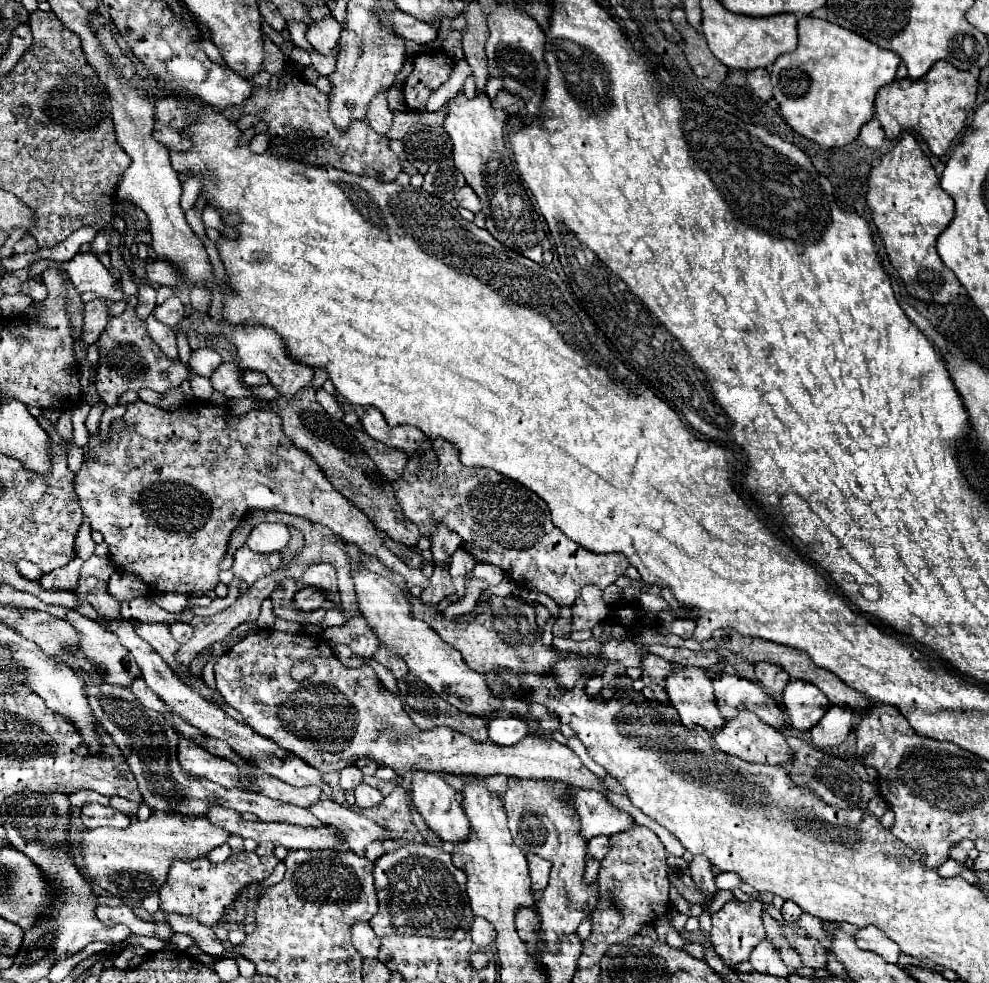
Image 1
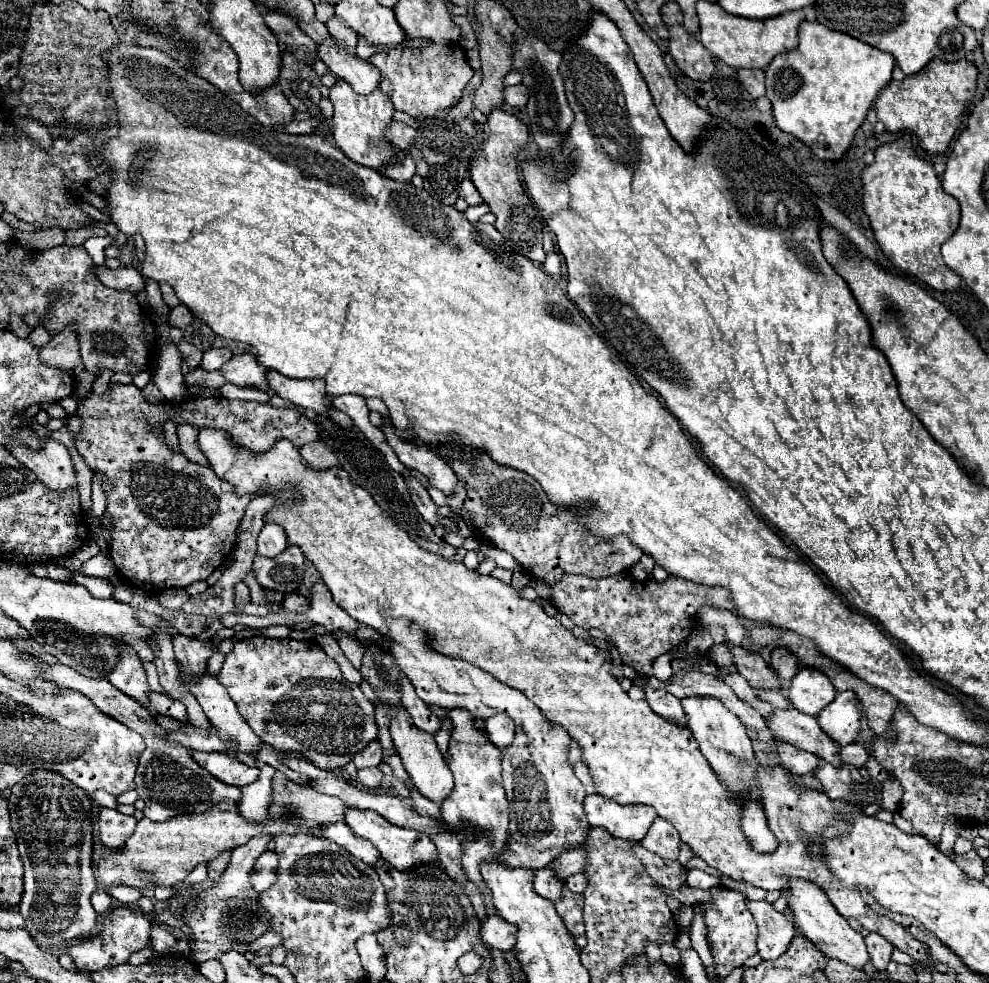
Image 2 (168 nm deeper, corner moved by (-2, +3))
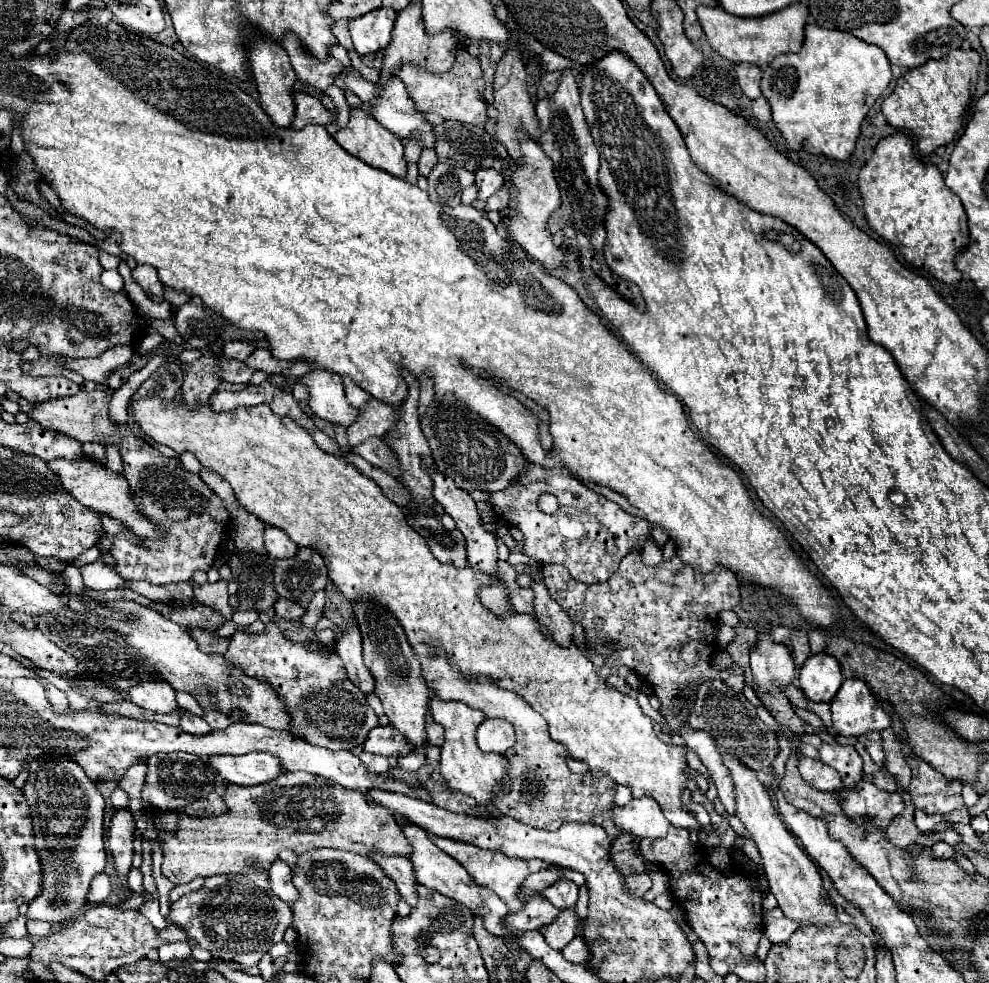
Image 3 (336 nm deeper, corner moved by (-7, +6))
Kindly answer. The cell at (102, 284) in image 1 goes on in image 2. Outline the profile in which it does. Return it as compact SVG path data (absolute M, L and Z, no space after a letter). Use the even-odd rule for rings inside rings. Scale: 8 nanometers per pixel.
M96 267L94 273L106 287L112 287L118 291L130 291L130 293L138 295L146 287L144 277L134 267L118 267L118 269Z

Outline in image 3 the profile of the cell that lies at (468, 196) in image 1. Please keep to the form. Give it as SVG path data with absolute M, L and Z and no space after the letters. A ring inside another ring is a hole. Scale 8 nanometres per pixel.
M479 168L475 172L475 186L477 186L477 198L479 200L487 200L493 192L503 188L503 184L505 184L505 178L495 168L487 168L487 170Z

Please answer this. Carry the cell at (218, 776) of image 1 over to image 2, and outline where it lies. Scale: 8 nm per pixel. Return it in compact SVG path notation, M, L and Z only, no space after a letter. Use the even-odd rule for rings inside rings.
M192 751L192 757L206 769L210 775L216 775L222 783L234 785L234 787L244 787L252 783L258 777L258 767L240 763L240 759L234 759L234 755L228 753L200 753Z

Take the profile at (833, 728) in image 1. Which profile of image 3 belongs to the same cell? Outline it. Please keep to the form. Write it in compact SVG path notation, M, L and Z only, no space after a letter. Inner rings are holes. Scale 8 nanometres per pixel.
M845 680L831 700L833 728L841 736L861 736L873 730L889 728L887 712L877 704L863 680Z

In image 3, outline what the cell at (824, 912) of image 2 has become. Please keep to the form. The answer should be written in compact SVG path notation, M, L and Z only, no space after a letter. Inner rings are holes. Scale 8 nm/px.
M721 752L723 764L727 766L733 786L735 786L735 816L745 824L749 838L757 844L761 862L765 868L765 876L769 880L769 890L777 898L779 908L789 920L803 922L803 924L815 924L819 928L835 924L837 910L835 904L829 898L823 898L823 880L811 862L811 858L803 852L803 848L797 844L795 836L785 828L781 822L777 810L773 808L773 802L767 794L767 788L757 780L755 770L745 766L735 754Z

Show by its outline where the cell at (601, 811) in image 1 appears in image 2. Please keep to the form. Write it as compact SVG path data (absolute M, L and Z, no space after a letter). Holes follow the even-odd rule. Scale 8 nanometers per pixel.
M588 795L584 799L584 811L590 825L604 827L614 837L626 841L642 841L658 817L648 805L616 805L612 799L604 799L602 795Z

